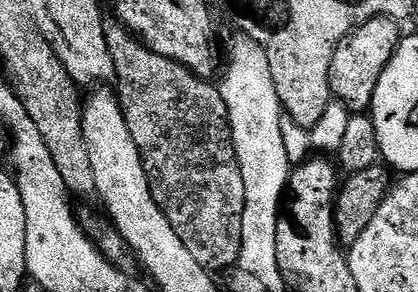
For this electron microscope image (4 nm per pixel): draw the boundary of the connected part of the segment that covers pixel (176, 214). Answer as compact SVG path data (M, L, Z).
M106 21L105 35L107 52L111 52L113 61L115 93L127 120L127 132L131 132L131 140L135 140L135 148L139 148L155 204L159 204L167 220L171 220L175 236L183 240L187 252L191 252L201 267L210 272L224 272L236 267L241 261L243 244L245 185L235 152L227 104L220 89L183 64L156 54L116 21Z

